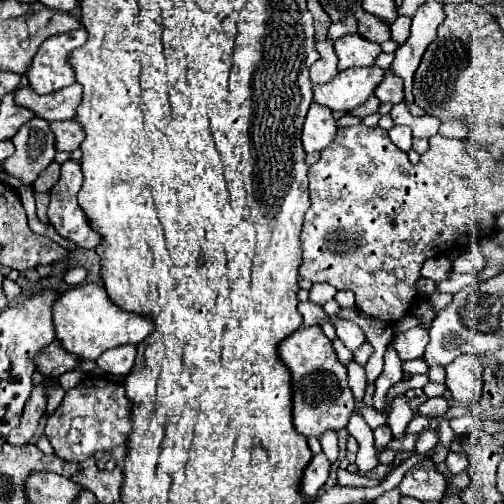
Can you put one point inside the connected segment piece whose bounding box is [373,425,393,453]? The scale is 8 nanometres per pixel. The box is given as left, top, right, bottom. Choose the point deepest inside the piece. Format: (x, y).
(383, 435)

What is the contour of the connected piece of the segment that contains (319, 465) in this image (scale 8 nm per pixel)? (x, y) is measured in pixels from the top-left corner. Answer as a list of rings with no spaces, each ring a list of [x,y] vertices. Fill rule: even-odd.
[[[323,453],[313,455],[313,459],[305,467],[305,471],[301,475],[301,483],[299,483],[303,497],[307,497],[307,499],[317,497],[319,487],[323,487],[329,477],[329,467],[331,467],[331,463],[327,461],[327,457]]]

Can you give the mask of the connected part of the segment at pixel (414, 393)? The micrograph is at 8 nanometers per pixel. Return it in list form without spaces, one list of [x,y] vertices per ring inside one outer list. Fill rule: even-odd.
[[[409,389],[409,391],[405,393],[405,399],[407,399],[407,403],[411,405],[413,413],[417,413],[419,405],[423,405],[423,403],[425,403],[429,397],[425,395],[423,389]]]

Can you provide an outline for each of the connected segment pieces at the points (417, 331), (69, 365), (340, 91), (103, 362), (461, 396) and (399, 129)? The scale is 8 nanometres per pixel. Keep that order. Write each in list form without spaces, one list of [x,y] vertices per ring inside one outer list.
[[[413,327],[405,333],[397,333],[393,339],[393,347],[397,349],[397,353],[403,361],[409,361],[409,359],[417,359],[423,355],[427,341],[429,341],[427,329],[425,327]]]
[[[55,339],[51,345],[47,345],[45,349],[41,349],[41,353],[37,355],[35,359],[37,363],[37,369],[45,375],[45,377],[51,377],[51,379],[57,379],[59,375],[67,373],[67,371],[73,371],[79,367],[79,357],[75,357],[73,353],[67,353],[59,341]]]
[[[377,65],[339,71],[333,81],[325,85],[315,85],[313,97],[317,103],[329,107],[331,111],[351,111],[373,95],[383,77],[385,69],[379,69]]]
[[[119,345],[115,349],[109,349],[97,359],[97,365],[105,373],[129,375],[133,369],[133,361],[135,361],[135,349],[137,349],[135,345]]]
[[[463,355],[447,365],[447,387],[451,397],[461,403],[481,399],[483,391],[483,361],[479,355]]]
[[[395,125],[393,129],[389,129],[389,139],[393,141],[393,145],[397,145],[401,151],[409,151],[411,149],[411,129],[405,125]]]

